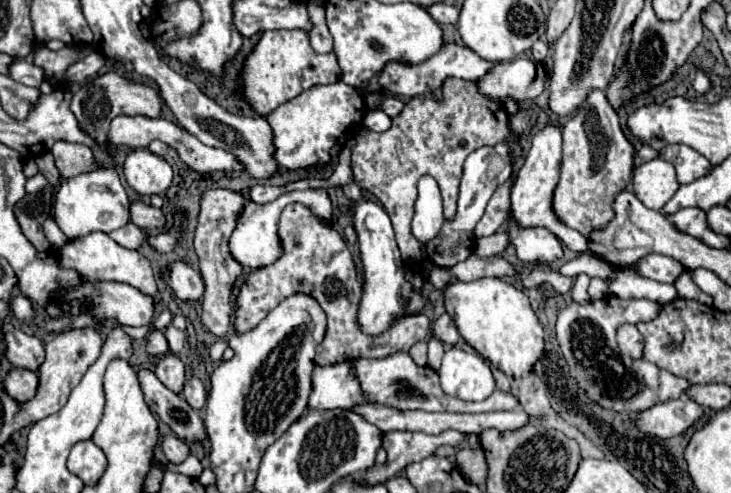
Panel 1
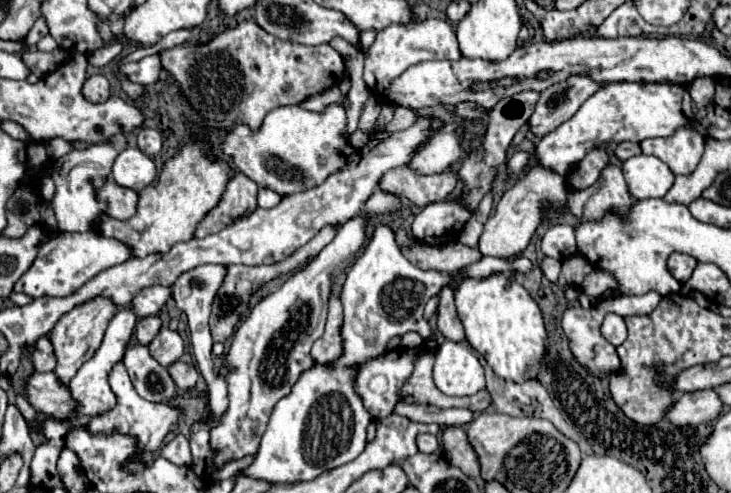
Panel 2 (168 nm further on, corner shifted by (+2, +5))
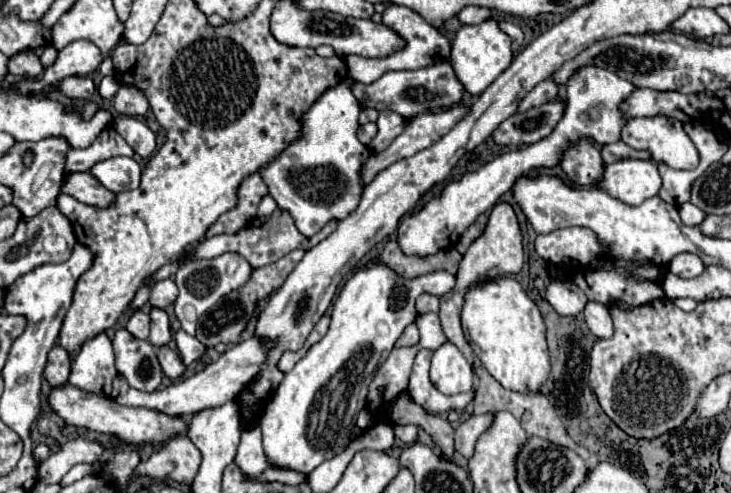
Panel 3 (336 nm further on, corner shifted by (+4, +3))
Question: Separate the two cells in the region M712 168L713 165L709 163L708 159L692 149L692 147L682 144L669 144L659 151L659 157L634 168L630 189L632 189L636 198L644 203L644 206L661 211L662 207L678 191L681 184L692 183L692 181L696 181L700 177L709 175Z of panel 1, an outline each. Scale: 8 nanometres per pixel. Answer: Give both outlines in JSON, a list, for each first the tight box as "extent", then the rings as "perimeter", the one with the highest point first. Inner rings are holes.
[{"extent":[659,145,712,184],"perimeter":[[[667,145],[659,151],[660,158],[670,161],[674,165],[677,173],[677,179],[681,184],[692,183],[700,177],[709,175],[712,171],[711,165],[701,153],[688,147],[688,145]]]},{"extent":[630,156,680,211],"perimeter":[[[659,156],[634,168],[630,189],[644,206],[661,211],[680,185],[674,165]]]}]

